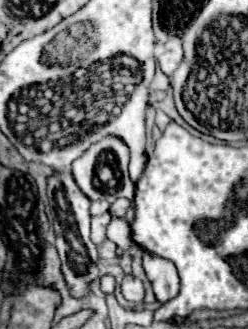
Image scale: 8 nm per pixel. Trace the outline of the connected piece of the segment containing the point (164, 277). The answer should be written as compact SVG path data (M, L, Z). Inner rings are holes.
M145 252L143 254L143 268L147 272L147 278L153 284L153 292L157 296L157 302L165 304L179 294L177 268L173 268L173 264L169 264L169 260L161 260L159 256Z

